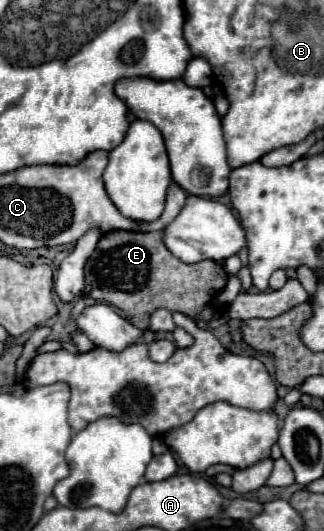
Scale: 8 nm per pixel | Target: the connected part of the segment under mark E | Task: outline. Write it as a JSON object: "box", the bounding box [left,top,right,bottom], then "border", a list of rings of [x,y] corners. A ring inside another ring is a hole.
{"box":[84,230,228,330],"border":[[[112,230],[106,232],[94,254],[86,260],[86,284],[84,296],[110,304],[126,312],[126,318],[146,330],[148,316],[156,308],[166,308],[170,312],[182,312],[194,318],[224,286],[228,274],[220,262],[202,260],[196,264],[186,264],[170,250],[166,250],[162,240],[162,230],[158,232],[132,232],[132,230]]]}

